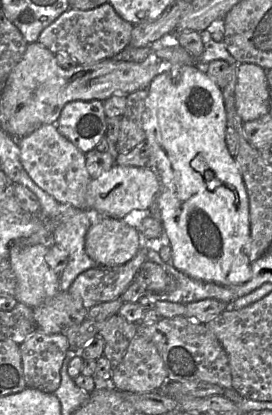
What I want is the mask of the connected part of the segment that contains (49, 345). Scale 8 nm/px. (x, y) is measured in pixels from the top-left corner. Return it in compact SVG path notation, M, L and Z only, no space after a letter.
M36 330L19 346L26 385L45 393L54 394L60 386L61 368L69 350L67 337L62 333L46 335L40 330Z

